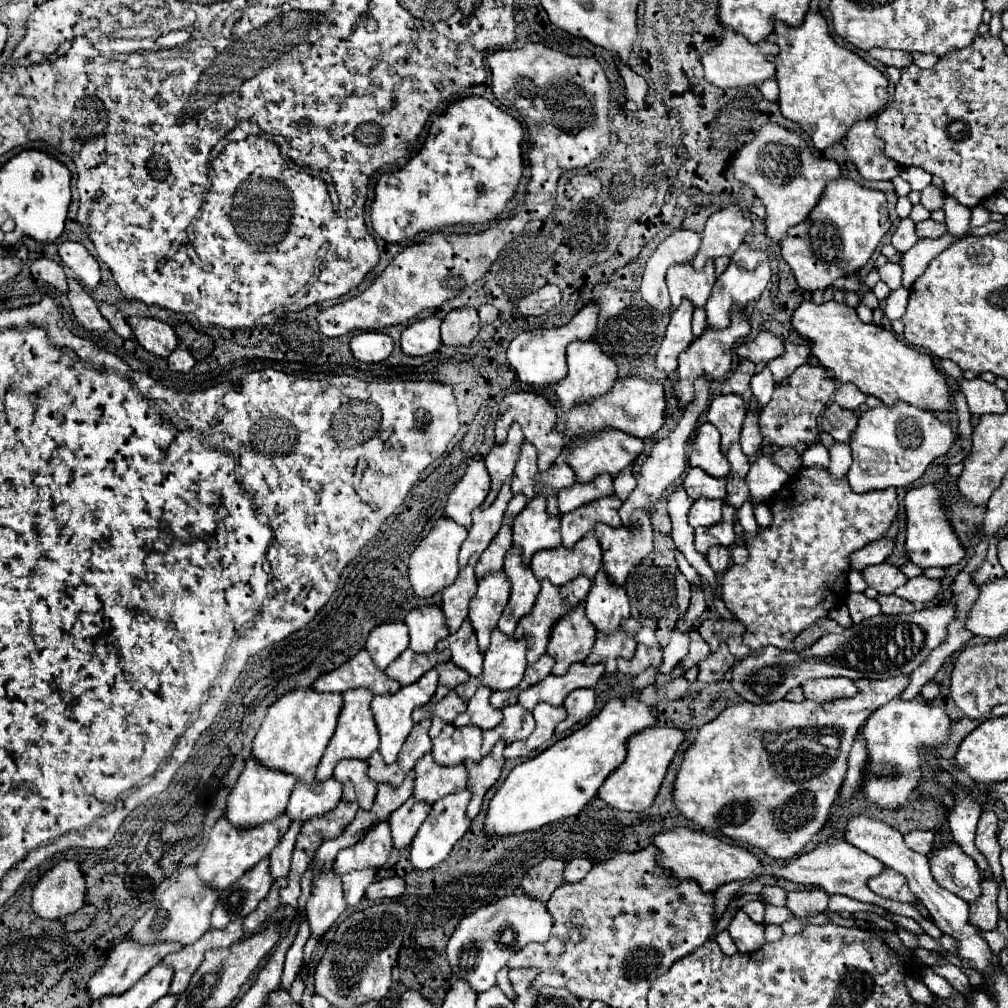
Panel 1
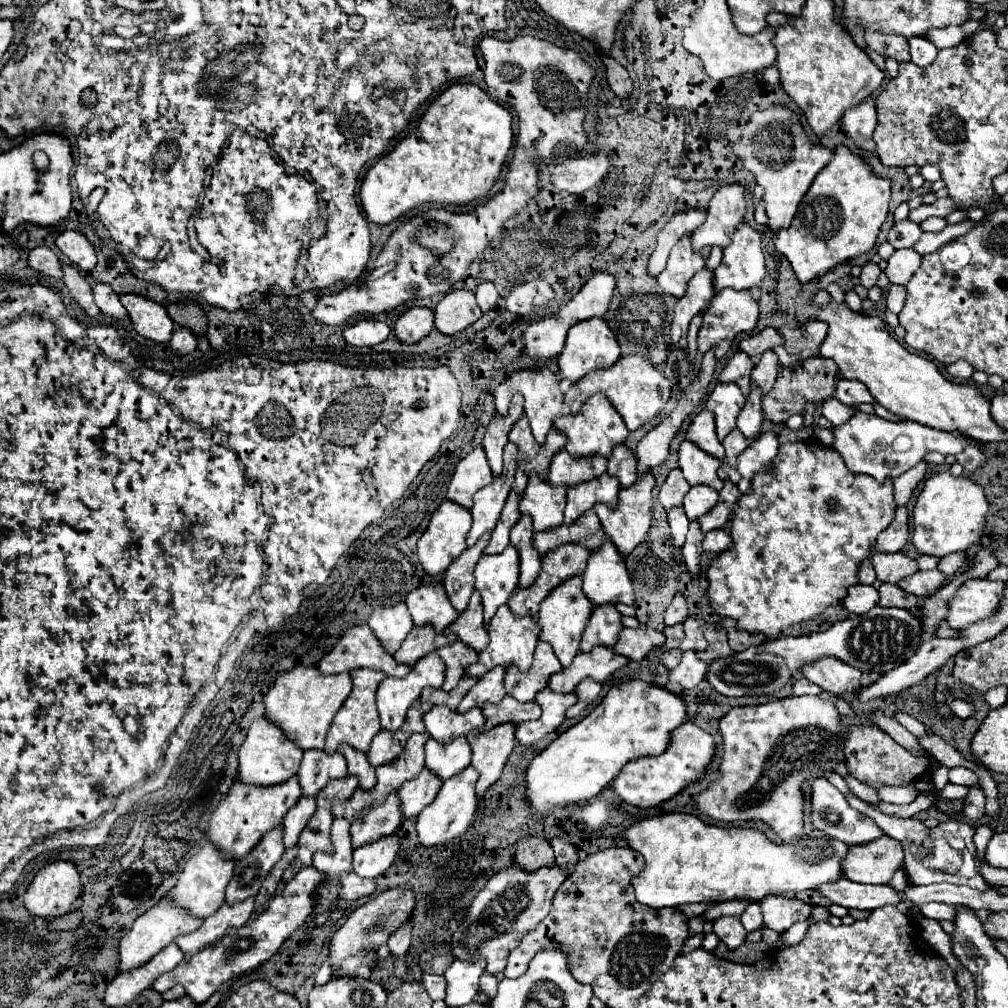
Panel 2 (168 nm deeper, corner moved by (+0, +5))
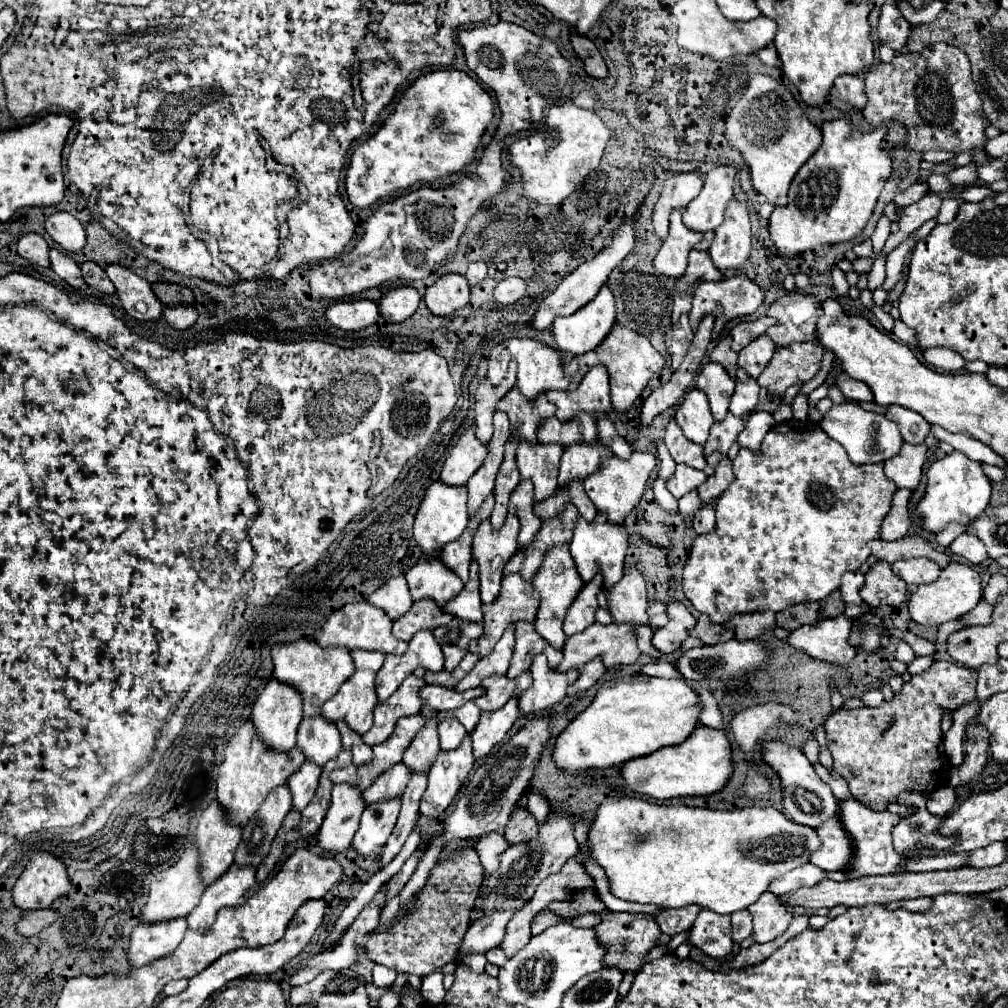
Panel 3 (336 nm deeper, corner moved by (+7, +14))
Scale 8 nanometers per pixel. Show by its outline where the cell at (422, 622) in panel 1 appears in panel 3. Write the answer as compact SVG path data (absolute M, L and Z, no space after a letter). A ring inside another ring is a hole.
M420 560L414 568L406 572L406 580L414 602L430 598L438 606L450 602L464 588L458 576L454 576L454 572L450 572L440 560L430 560L430 562Z

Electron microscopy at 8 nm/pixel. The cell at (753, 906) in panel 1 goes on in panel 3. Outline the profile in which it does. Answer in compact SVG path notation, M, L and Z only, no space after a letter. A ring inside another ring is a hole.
M748 910L732 914L732 938L734 942L742 942L752 934L752 916Z

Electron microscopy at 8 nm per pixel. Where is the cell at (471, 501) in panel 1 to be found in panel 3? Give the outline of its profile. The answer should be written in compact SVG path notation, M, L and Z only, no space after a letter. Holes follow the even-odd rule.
M470 426L446 458L440 472L440 480L446 486L464 486L468 478L484 464L484 458L486 446L480 444L480 440L474 434L474 426Z

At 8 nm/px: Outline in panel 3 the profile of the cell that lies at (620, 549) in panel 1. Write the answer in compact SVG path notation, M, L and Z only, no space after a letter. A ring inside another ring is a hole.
M632 452L630 460L618 460L616 456L612 456L610 460L606 460L606 468L602 468L602 472L596 472L594 476L590 476L590 480L584 480L584 488L596 510L604 512L610 524L622 524L624 518L638 506L654 468L656 458L648 452Z

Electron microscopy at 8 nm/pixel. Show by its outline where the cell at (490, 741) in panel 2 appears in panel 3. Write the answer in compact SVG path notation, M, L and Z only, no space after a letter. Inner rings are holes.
M508 700L506 706L500 708L498 712L482 712L476 728L470 732L474 758L482 760L484 756L488 756L490 750L504 740L504 736L508 734L518 716L520 712L516 700Z

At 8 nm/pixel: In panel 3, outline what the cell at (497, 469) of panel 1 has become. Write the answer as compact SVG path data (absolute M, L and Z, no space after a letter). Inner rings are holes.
M514 360L508 366L508 374L502 380L500 386L492 386L488 380L480 382L476 390L476 402L474 402L474 412L476 412L476 436L482 444L488 444L492 440L492 416L496 412L496 404L510 392L516 384L516 364Z

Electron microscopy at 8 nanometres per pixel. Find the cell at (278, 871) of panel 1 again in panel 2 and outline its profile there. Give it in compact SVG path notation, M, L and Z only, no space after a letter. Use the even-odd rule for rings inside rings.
M301 797L301 801L297 801L297 805L293 805L293 809L289 809L289 813L285 815L285 847L293 847L301 835L301 831L305 829L307 821L313 817L315 813L315 797Z

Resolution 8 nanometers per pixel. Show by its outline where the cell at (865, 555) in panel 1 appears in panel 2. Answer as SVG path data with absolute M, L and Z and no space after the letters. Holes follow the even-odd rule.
M897 507L895 509L895 519L893 523L879 533L875 553L897 553L905 547L909 539L909 515L907 507Z

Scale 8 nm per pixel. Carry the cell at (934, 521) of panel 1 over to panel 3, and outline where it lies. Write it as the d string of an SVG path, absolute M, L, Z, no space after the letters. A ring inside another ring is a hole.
M952 452L936 460L928 468L928 484L922 500L916 506L916 518L928 534L940 534L948 524L968 526L974 522L988 506L992 482L982 472L978 462L970 462L962 452Z

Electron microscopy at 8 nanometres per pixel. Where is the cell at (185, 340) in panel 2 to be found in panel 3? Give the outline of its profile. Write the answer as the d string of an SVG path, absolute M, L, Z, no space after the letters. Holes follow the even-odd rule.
M178 306L178 308L164 308L164 318L174 330L188 330L196 318L198 312L194 306Z

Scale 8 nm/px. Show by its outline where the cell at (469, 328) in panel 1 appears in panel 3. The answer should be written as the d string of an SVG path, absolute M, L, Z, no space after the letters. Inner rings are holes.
M444 274L438 278L424 296L426 306L436 316L450 316L456 310L464 308L470 300L470 288L464 276L460 274Z

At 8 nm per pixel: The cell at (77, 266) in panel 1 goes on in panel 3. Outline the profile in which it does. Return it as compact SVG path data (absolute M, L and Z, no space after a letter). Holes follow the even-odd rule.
M56 212L46 220L46 232L50 238L60 244L66 252L80 252L86 244L86 232L84 226L66 212Z

